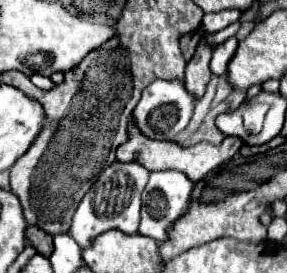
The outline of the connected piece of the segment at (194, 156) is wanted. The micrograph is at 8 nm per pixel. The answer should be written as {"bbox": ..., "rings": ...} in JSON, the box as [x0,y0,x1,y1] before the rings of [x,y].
{"bbox":[117,123,243,183],"rings":[[[129,123],[129,141],[125,145],[121,145],[121,149],[117,149],[117,161],[129,163],[141,163],[145,165],[149,171],[161,171],[161,169],[177,169],[181,173],[185,173],[193,183],[205,179],[211,171],[219,169],[223,163],[231,161],[235,157],[235,153],[239,151],[239,147],[243,145],[243,141],[239,141],[239,137],[225,137],[221,141],[221,145],[209,145],[209,143],[197,143],[193,147],[179,147],[177,143],[171,141],[153,141],[147,139],[145,135],[141,135],[141,131]]]}

